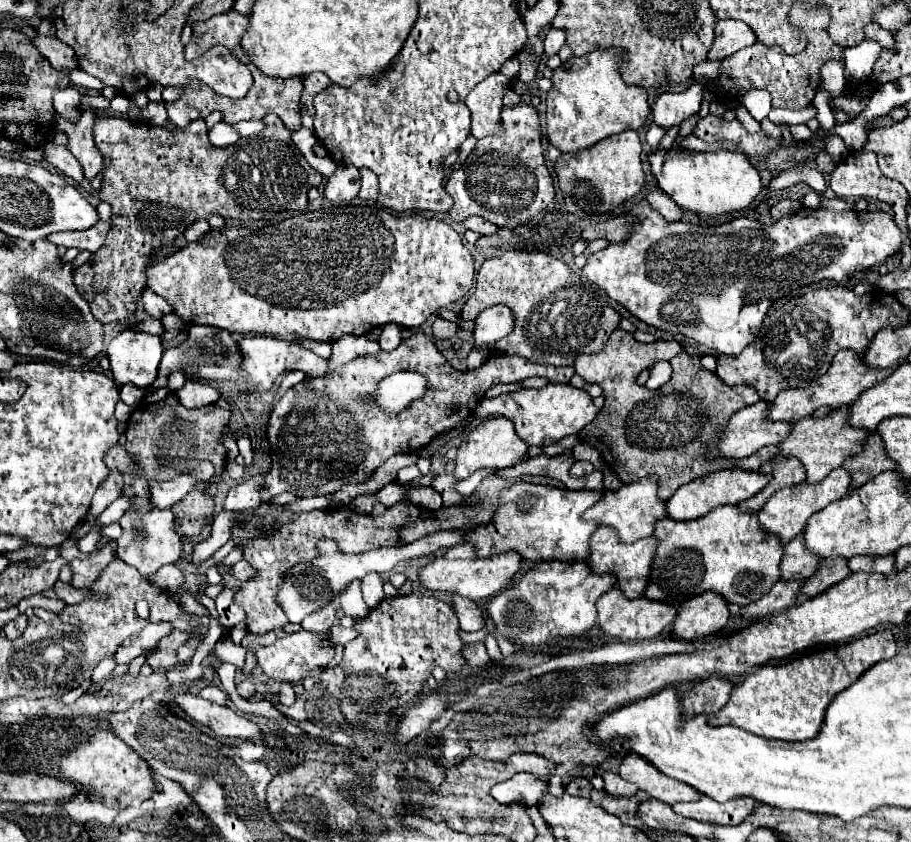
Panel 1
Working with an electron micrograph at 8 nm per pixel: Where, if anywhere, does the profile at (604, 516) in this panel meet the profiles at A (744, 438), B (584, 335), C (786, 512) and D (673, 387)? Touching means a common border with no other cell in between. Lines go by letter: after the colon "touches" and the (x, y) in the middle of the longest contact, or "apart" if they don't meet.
A: apart
B: apart
C: apart
D: touches (657, 484)

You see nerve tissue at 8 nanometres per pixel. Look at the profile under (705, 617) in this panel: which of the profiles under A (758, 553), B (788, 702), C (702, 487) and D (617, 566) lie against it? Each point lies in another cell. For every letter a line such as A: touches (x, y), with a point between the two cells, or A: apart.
A: touches (707, 591)
B: apart
C: apart
D: apart

